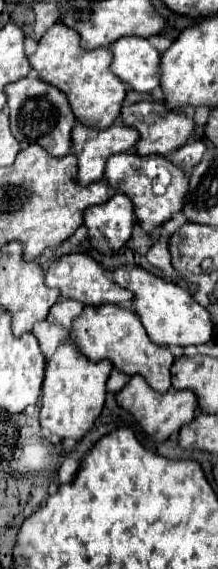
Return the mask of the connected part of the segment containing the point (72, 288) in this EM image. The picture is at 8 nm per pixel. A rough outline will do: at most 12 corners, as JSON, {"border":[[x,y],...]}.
{"border":[[71,253],[45,275],[61,297],[85,305],[121,305],[133,293],[101,265]]}

